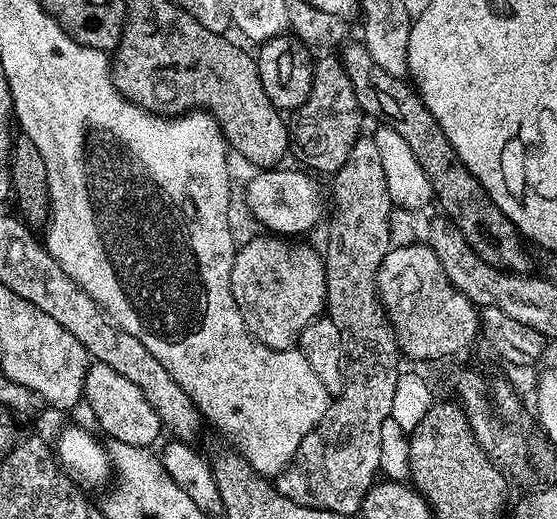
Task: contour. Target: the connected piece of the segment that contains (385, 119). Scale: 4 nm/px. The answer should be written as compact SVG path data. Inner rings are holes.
M361 40L352 41L341 46L340 60L352 83L352 91L356 91L359 109L368 110L369 113L370 108L371 115L379 117L382 120L379 122L385 128L396 131L396 135L401 135L404 143L408 143L412 155L416 155L420 167L424 167L424 175L428 175L432 183L436 205L447 213L443 214L450 224L457 227L460 235L464 235L472 251L476 251L484 263L508 273L529 274L530 261L522 250L523 242L517 227L508 219L508 215L504 215L504 211L500 211L500 207L496 207L494 200L484 191L481 180L462 162L460 155L456 155L452 143L448 143L448 135L444 135L432 111L428 111L422 98L403 78L383 71L376 59L368 55Z

